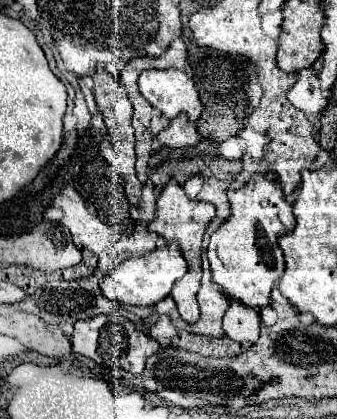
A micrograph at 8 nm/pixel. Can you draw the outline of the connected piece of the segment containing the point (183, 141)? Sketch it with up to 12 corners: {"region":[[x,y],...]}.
{"region":[[179,114],[157,134],[161,146],[185,148],[199,144],[195,124]]}

